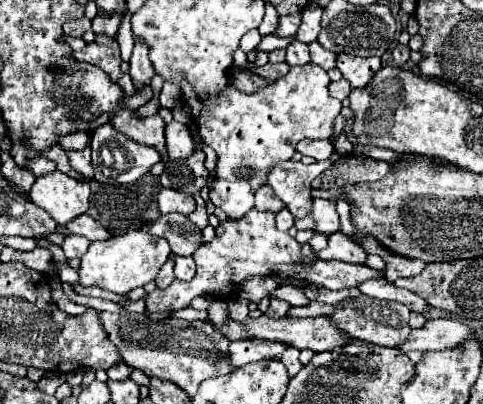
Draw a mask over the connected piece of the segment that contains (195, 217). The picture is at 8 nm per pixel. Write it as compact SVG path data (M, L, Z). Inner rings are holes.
M195 193L193 195L196 201L196 209L191 213L188 218L189 220L203 230L208 225L208 214L206 211L206 202L201 197L200 193Z

